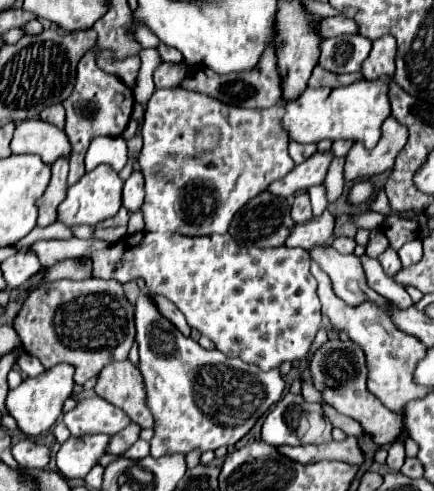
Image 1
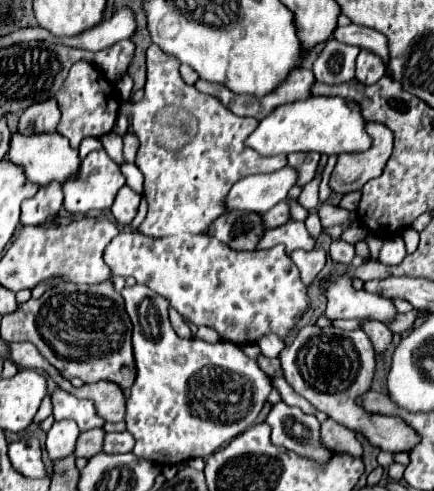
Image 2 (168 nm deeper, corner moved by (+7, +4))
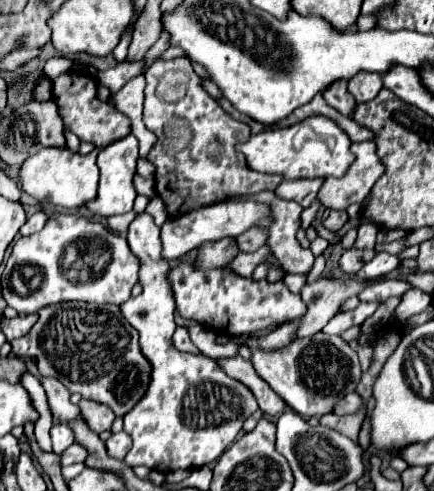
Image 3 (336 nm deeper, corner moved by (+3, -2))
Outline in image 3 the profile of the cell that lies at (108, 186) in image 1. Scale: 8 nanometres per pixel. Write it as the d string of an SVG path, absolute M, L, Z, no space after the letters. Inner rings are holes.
M127 135L115 143L111 143L109 147L101 149L97 155L97 167L99 167L99 193L97 199L93 203L89 203L89 211L95 215L121 215L133 209L137 191L133 185L133 177L137 173L137 159L139 159L139 141L135 139L135 135Z

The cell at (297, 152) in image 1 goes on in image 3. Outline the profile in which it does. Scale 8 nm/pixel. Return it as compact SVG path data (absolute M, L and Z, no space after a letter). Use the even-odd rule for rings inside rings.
M297 179L297 183L283 181L275 189L275 195L281 199L287 199L287 201L297 201L303 209L307 209L313 203L321 183L323 183L323 179Z

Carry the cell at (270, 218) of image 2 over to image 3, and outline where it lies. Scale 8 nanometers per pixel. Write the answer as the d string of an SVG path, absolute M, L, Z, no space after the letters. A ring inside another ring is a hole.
M251 227L247 229L245 233L241 233L237 239L237 247L241 253L251 253L251 251L257 251L259 247L265 245L265 229L257 229L257 227Z

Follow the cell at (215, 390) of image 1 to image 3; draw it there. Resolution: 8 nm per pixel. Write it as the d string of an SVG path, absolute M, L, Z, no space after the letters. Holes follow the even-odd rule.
M147 213L137 215L135 221L129 225L127 241L129 241L131 251L141 259L141 281L139 283L143 287L143 293L139 297L127 299L119 307L121 307L123 317L137 329L141 351L151 361L153 375L151 375L149 391L145 393L141 403L137 403L137 407L133 407L133 411L129 411L123 417L123 423L125 423L123 429L127 433L131 433L131 437L133 437L133 447L125 455L125 463L129 467L145 465L147 469L155 469L161 473L175 471L175 469L191 469L191 467L201 467L201 465L213 463L235 441L237 433L241 431L243 421L253 411L259 409L257 401L255 401L253 393L243 383L227 377L211 357L185 355L173 347L171 337L173 337L173 331L177 325L173 319L173 313L175 313L173 289L171 289L171 283L167 279L167 271L171 267L169 267L169 263L161 263L159 227L153 223L153 217Z

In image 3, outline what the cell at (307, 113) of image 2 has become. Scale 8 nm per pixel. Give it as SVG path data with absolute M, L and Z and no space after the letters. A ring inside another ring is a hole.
M321 115L307 117L305 121L275 131L261 131L251 135L245 143L239 145L239 151L245 153L247 165L259 173L281 175L283 179L327 179L341 177L353 163L353 153L349 151L349 137L331 121Z

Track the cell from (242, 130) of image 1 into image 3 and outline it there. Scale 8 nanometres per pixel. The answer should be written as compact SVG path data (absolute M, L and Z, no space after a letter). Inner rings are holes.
M159 59L145 73L145 107L143 107L143 123L149 131L157 135L157 143L149 153L149 161L157 167L157 195L165 201L171 215L185 215L185 211L193 211L193 207L203 207L209 203L223 201L231 195L253 195L263 189L275 191L281 183L277 175L261 175L257 171L249 171L245 167L245 157L237 153L235 145L249 139L251 129L247 123L235 121L229 113L221 109L221 105L199 85L199 75L195 75L191 63L187 59ZM181 69L189 73L191 81L187 87L187 95L177 103L165 103L155 95L155 87L163 71Z

